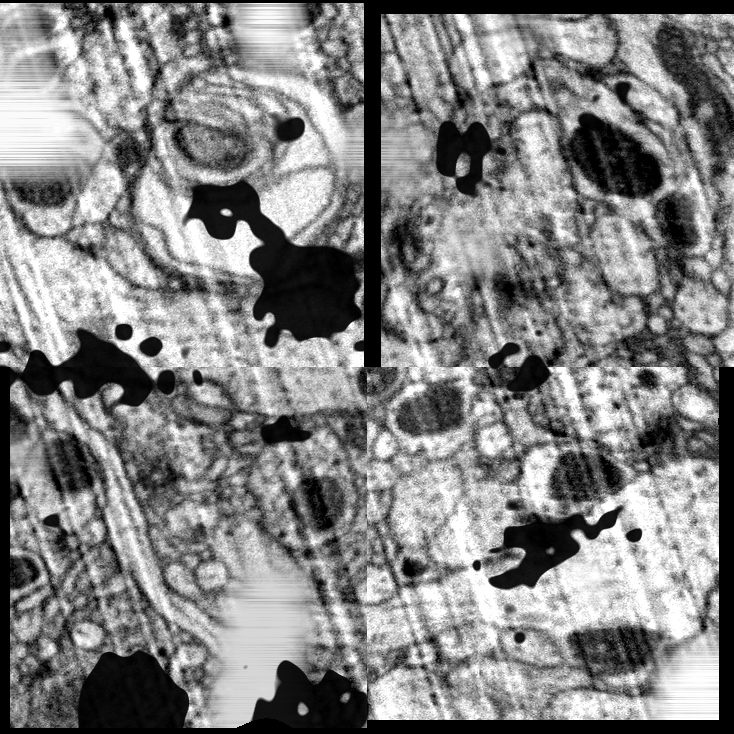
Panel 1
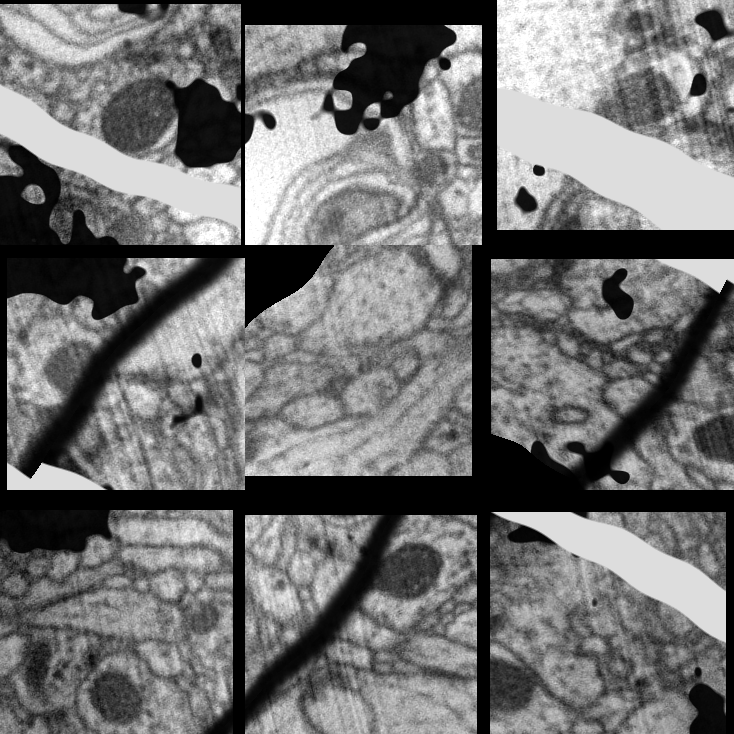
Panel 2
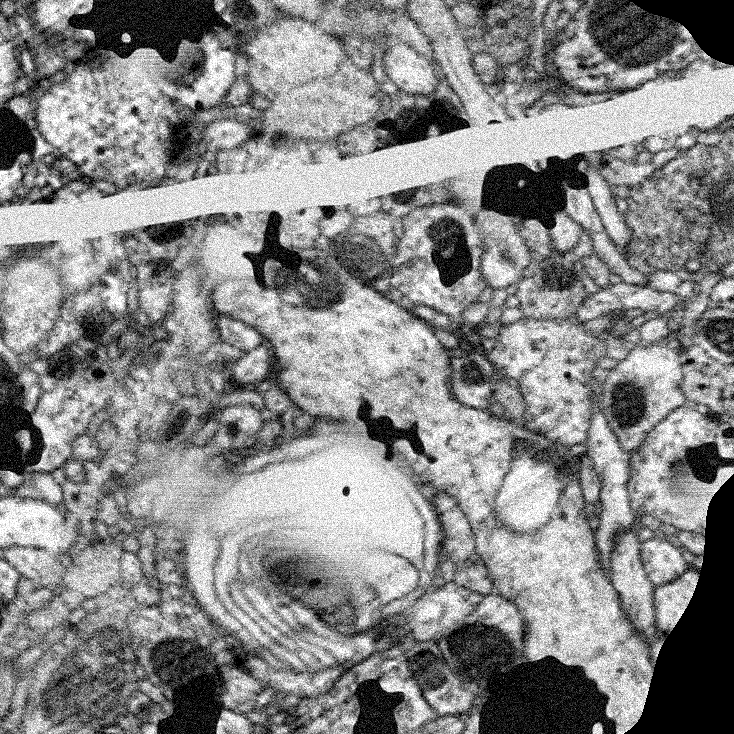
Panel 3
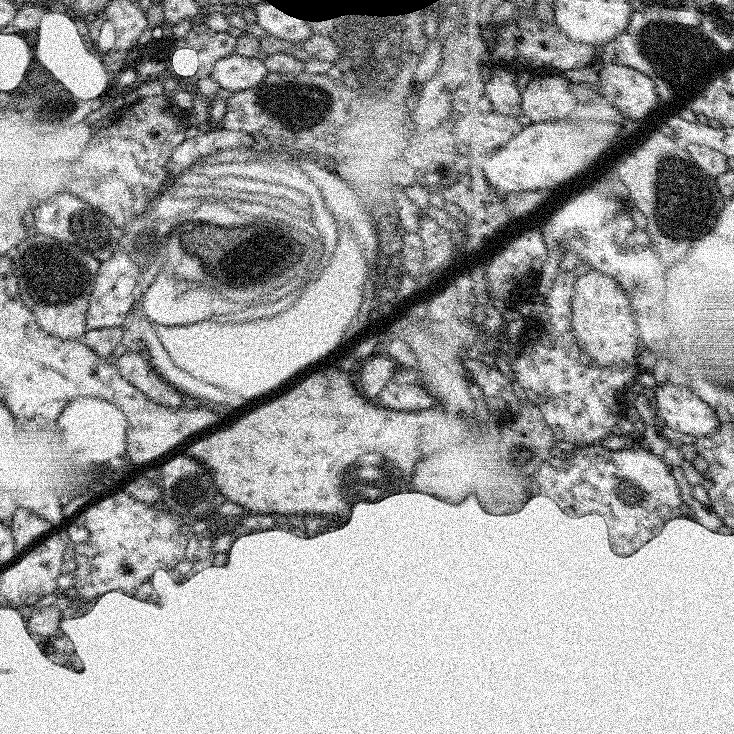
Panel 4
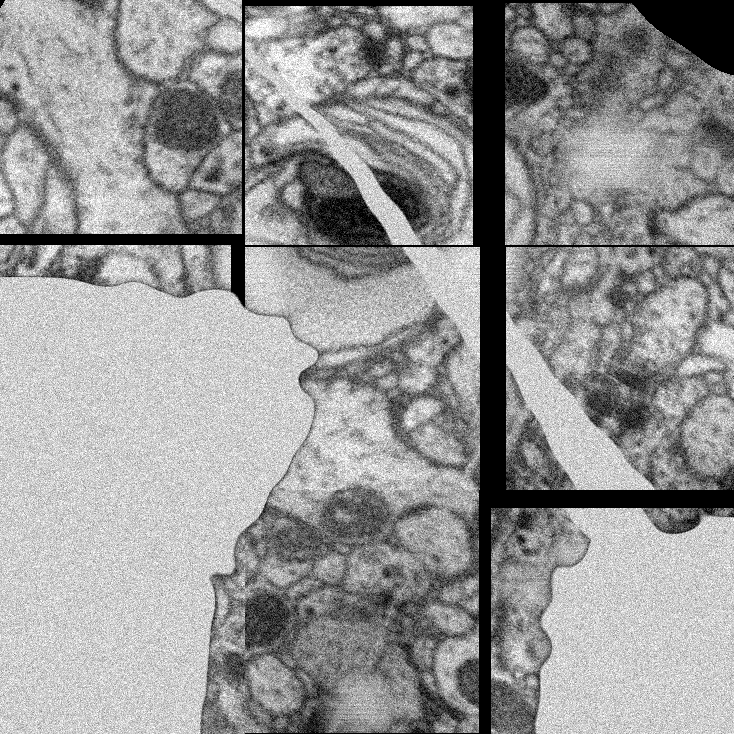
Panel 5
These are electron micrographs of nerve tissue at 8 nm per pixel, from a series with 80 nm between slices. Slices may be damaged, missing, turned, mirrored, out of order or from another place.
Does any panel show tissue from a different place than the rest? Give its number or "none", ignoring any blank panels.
none

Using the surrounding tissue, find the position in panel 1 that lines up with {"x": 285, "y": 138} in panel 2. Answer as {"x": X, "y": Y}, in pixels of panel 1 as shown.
{"x": 235, "y": 242}

